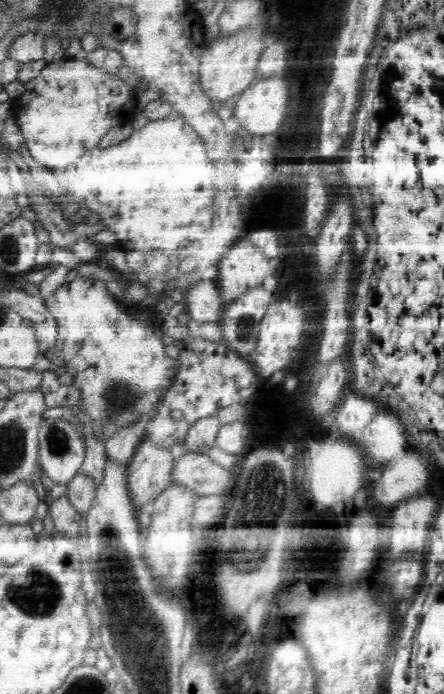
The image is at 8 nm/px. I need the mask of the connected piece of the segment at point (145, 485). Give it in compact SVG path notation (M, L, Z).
M145 438L127 465L127 487L134 508L152 503L172 482L175 458L170 449Z

